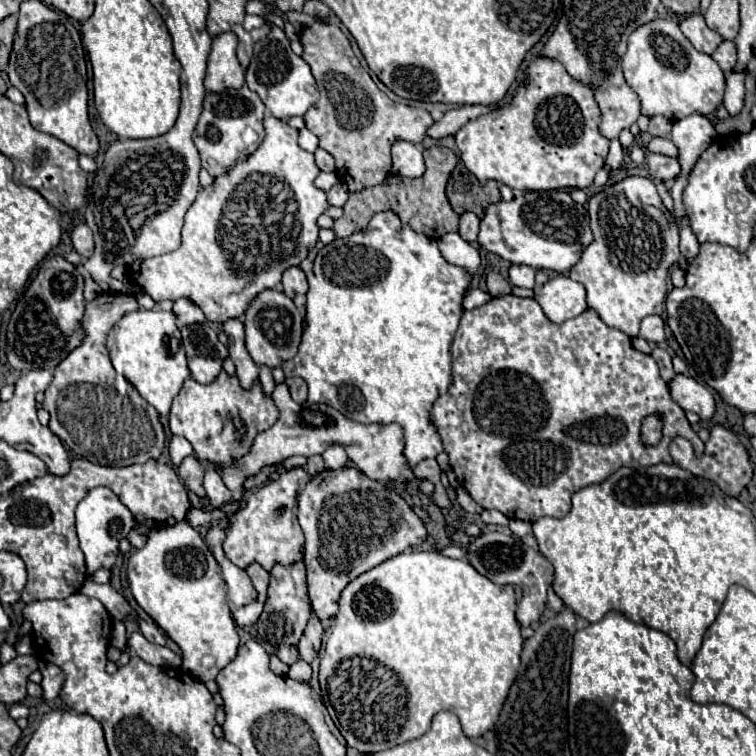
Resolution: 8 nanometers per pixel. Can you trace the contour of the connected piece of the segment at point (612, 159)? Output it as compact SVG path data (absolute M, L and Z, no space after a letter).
M610 140L610 152L608 152L608 158L606 158L606 166L610 170L618 170L622 166L622 146L618 140Z

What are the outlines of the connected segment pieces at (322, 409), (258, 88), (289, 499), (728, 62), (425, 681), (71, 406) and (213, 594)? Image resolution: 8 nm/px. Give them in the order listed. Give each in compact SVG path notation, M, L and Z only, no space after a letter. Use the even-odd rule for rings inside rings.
M276 384L272 400L280 412L280 418L272 428L268 428L256 436L256 440L250 446L250 452L246 456L234 460L232 466L228 466L228 468L218 468L206 460L198 460L206 468L216 468L222 482L230 488L234 500L244 498L244 482L250 476L256 476L264 466L276 466L276 464L284 462L286 458L298 456L298 454L302 454L302 456L322 454L332 444L340 444L346 450L352 464L356 468L360 468L372 480L380 480L380 482L414 480L412 470L408 470L408 462L404 462L404 454L402 454L404 438L402 438L400 426L396 426L396 424L366 426L366 424L352 422L350 418L344 418L338 410L334 410L328 404L310 404L310 402L298 404L290 398L286 384Z
M272 26L272 32L268 34L268 38L260 40L254 46L254 56L246 70L246 84L252 92L260 96L264 106L278 120L304 116L306 110L318 102L318 88L310 72L310 66L292 52L286 34L278 26Z
M292 468L282 472L270 484L256 488L246 496L242 508L228 518L230 526L226 530L224 552L236 566L246 568L248 562L260 562L266 570L274 562L296 562L302 558L304 534L298 524L298 492L310 482L310 474L304 468Z
M722 42L718 48L716 48L716 52L712 54L712 58L720 64L720 68L726 72L726 74L730 74L732 72L732 68L734 68L734 64L736 64L736 46L734 46L734 42Z
M404 552L398 554L394 558L384 560L380 566L360 574L360 578L352 580L342 596L340 596L340 610L334 618L332 624L332 632L330 638L326 642L326 652L322 654L320 660L320 690L322 690L322 698L326 708L330 710L330 716L336 724L336 728L342 732L342 736L346 738L348 746L364 752L364 754L374 754L374 752L382 752L388 750L392 746L410 742L414 738L420 738L422 734L426 734L430 730L432 718L440 712L440 710L450 710L460 718L462 730L468 738L478 738L484 732L492 730L498 714L502 710L504 700L508 698L508 690L518 674L518 666L520 666L520 652L522 652L522 636L520 636L520 626L516 622L516 592L512 586L498 586L492 580L488 580L486 576L482 576L480 572L476 572L476 568L468 562L462 560L454 560L448 558L440 552Z
M100 294L92 302L88 302L86 314L82 318L86 338L84 338L82 346L72 350L72 354L68 354L68 358L64 358L56 366L52 384L44 392L46 398L44 398L42 406L50 414L48 428L68 446L68 450L74 456L84 458L84 460L94 462L94 464L100 464L100 466L132 466L132 464L146 462L150 458L158 458L162 454L164 440L166 440L164 428L160 424L160 416L156 414L156 410L148 402L144 402L142 396L118 396L118 392L114 388L116 372L114 372L114 366L112 366L108 350L106 350L106 336L108 336L110 328L124 314L134 312L134 310L138 310L138 302L134 296Z
M188 522L152 530L146 546L130 554L128 582L144 612L180 646L186 656L182 670L206 682L214 680L216 674L232 662L238 650L238 632L226 604L226 584L206 542ZM204 656L216 660L212 668L202 666Z

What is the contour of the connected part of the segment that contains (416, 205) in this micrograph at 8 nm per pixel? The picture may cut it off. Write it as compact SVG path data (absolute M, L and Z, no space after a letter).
M432 146L432 148L424 150L424 160L426 160L426 172L420 178L400 178L400 176L390 174L384 184L350 194L348 202L344 204L344 216L334 220L332 230L336 232L336 236L346 238L346 236L352 236L354 232L364 230L368 226L370 218L376 212L384 212L384 210L396 212L396 216L404 224L408 224L412 230L416 230L432 240L442 238L446 232L458 230L460 216L450 208L450 202L446 198L446 182L458 164L458 158L450 148Z

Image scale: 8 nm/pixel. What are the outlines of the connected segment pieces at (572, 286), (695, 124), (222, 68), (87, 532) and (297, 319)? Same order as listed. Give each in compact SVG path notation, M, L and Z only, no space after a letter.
M562 274L548 280L544 286L536 288L534 298L542 306L544 314L556 324L576 318L588 308L584 286Z
M692 114L684 120L674 122L670 138L678 146L678 152L680 152L678 162L680 162L680 168L682 168L674 186L672 186L672 190L670 190L672 200L674 200L674 216L680 224L686 218L684 204L682 204L682 192L688 184L690 172L692 172L696 160L714 142L716 130L714 130L714 126L708 118L704 118L702 114Z
M222 32L212 38L204 80L206 90L220 92L226 88L240 88L244 84L244 70L236 58L236 46L238 38L232 32Z
M98 486L86 494L86 498L76 508L76 530L80 538L80 548L86 556L86 570L92 576L96 570L110 570L118 558L118 542L128 536L134 526L132 512L120 502L120 498L104 486Z
M278 290L260 292L256 302L252 302L252 306L244 314L244 326L246 326L246 348L256 364L278 368L282 362L296 356L302 338L302 316L296 310L294 302L284 296L284 292Z

